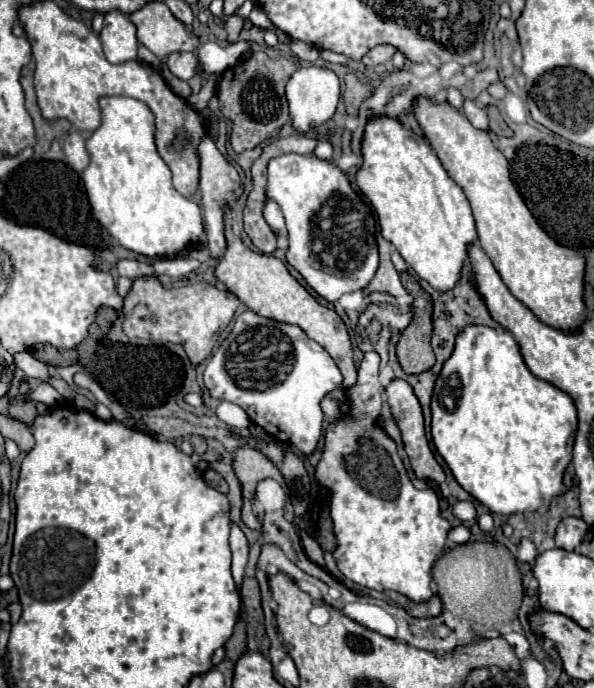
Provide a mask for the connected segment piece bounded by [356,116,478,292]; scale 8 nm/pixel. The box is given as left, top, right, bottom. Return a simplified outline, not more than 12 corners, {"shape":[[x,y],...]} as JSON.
{"shape":[[392,118],[366,124],[360,190],[382,236],[448,292],[478,240],[462,188]]}

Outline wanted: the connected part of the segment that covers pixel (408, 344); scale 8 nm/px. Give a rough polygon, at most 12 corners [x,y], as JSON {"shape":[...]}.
{"shape":[[408,274],[414,318],[396,346],[406,374],[422,374],[436,362],[432,352],[432,298]]}

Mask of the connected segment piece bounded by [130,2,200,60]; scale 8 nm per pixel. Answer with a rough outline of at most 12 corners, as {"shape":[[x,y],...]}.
{"shape":[[164,2],[136,10],[138,40],[160,60],[196,52],[192,34]]}

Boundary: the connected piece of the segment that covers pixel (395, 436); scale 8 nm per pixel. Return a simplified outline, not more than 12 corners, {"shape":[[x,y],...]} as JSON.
{"shape":[[378,418],[378,424],[384,428],[384,432],[402,446],[400,430],[396,422]]}

